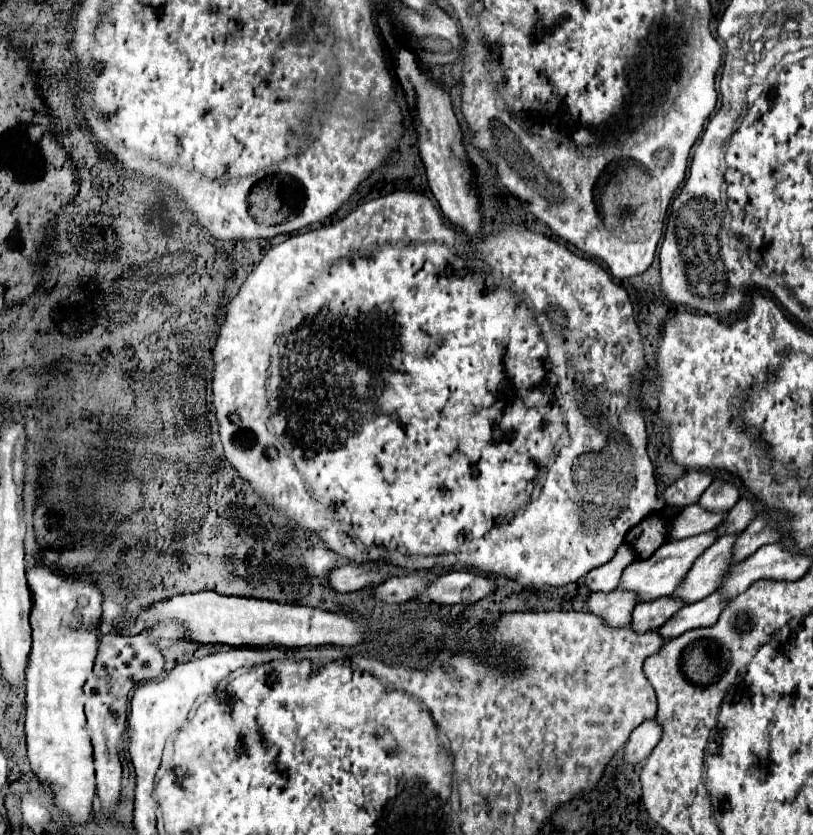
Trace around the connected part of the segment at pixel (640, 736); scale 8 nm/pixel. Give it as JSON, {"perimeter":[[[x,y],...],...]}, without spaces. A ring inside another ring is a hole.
{"perimeter":[[[656,718],[644,720],[630,734],[630,740],[628,740],[626,750],[624,750],[626,762],[640,762],[640,760],[648,758],[652,748],[660,742],[660,736],[662,736],[662,726],[656,722]]]}

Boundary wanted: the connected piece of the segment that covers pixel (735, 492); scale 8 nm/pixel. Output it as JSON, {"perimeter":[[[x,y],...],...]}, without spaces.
{"perimeter":[[[724,474],[714,478],[714,482],[708,486],[708,490],[700,496],[698,504],[706,510],[730,510],[740,498],[740,488],[734,482],[732,476]]]}

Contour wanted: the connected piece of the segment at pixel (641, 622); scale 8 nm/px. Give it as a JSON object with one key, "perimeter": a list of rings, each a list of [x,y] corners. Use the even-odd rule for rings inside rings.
{"perimeter":[[[672,596],[656,598],[652,602],[642,602],[642,606],[634,608],[632,628],[638,632],[646,632],[650,628],[660,628],[682,606],[686,606],[686,602],[672,598]]]}

